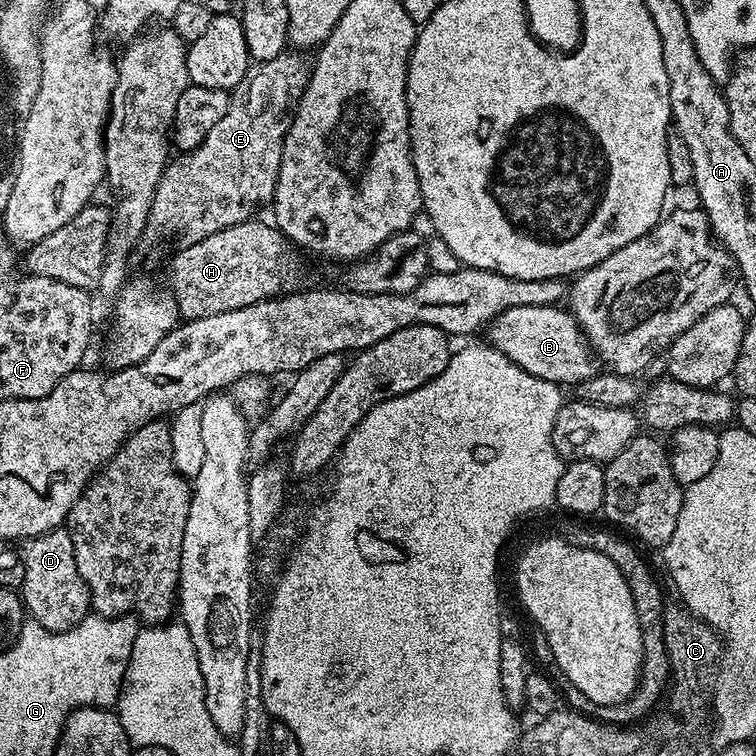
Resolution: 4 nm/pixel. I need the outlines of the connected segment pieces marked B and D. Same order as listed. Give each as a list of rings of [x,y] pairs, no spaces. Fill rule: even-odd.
[[[551,304],[546,306],[514,306],[510,310],[498,314],[491,324],[487,325],[487,332],[486,340],[491,347],[497,348],[502,354],[506,354],[522,370],[526,370],[551,384],[575,386],[582,383],[586,378],[596,375],[598,371],[594,353],[580,328],[579,322],[574,319],[571,311],[565,310],[563,307]]]
[[[67,530],[29,536],[19,545],[18,551],[22,566],[26,566],[22,604],[31,619],[51,632],[68,632],[89,616],[92,607],[90,590],[86,582],[82,582],[82,574],[78,574],[78,562],[74,562],[74,542],[70,542]]]

